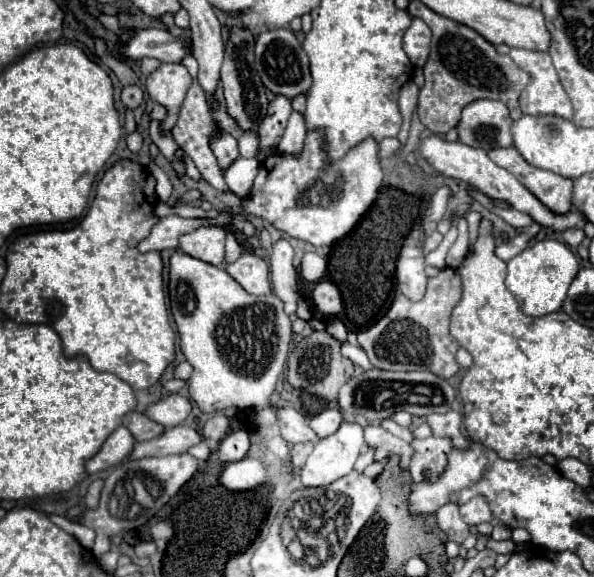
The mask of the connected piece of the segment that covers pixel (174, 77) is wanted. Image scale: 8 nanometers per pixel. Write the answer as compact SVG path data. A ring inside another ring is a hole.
M161 64L153 74L147 76L147 92L149 98L153 98L157 104L167 108L167 116L161 122L159 130L169 136L173 126L179 118L179 108L185 100L187 90L191 88L193 78L189 76L187 68L181 64Z

